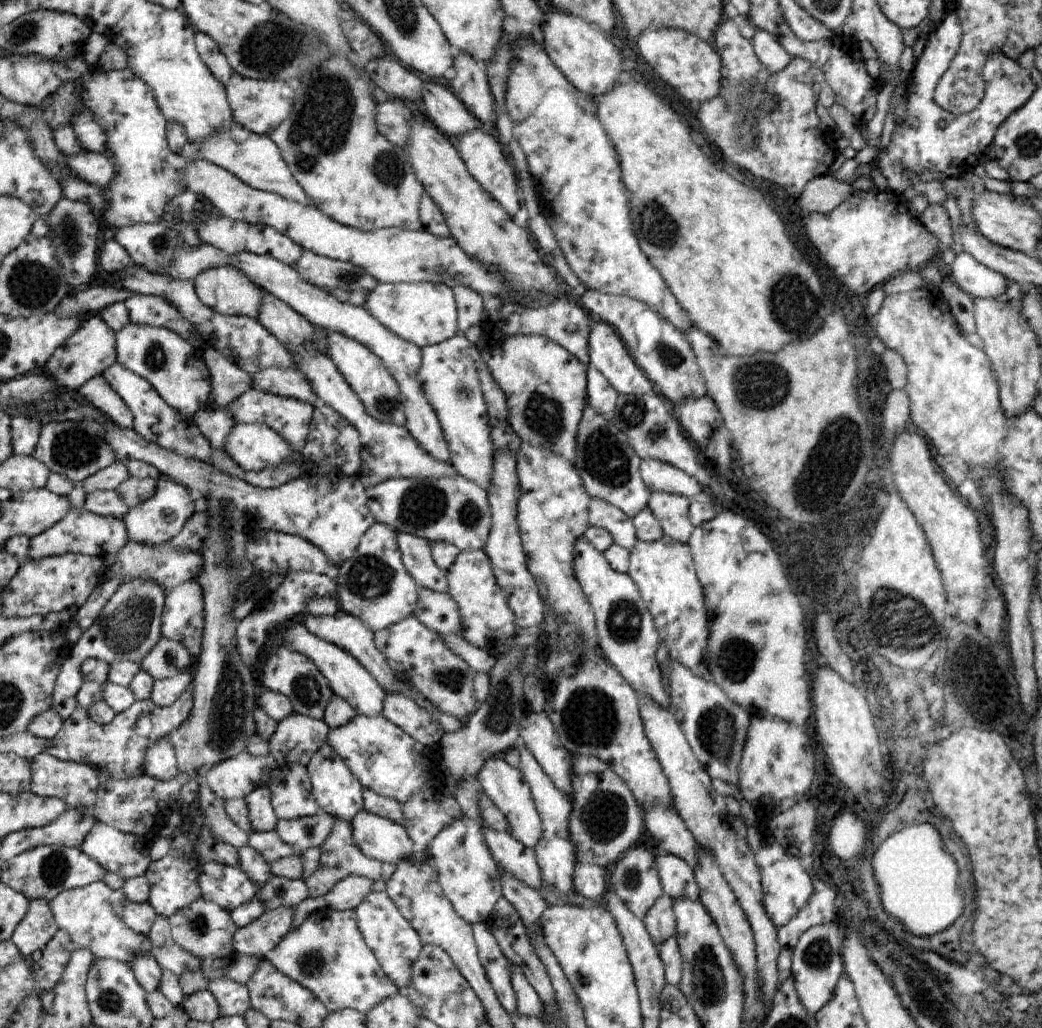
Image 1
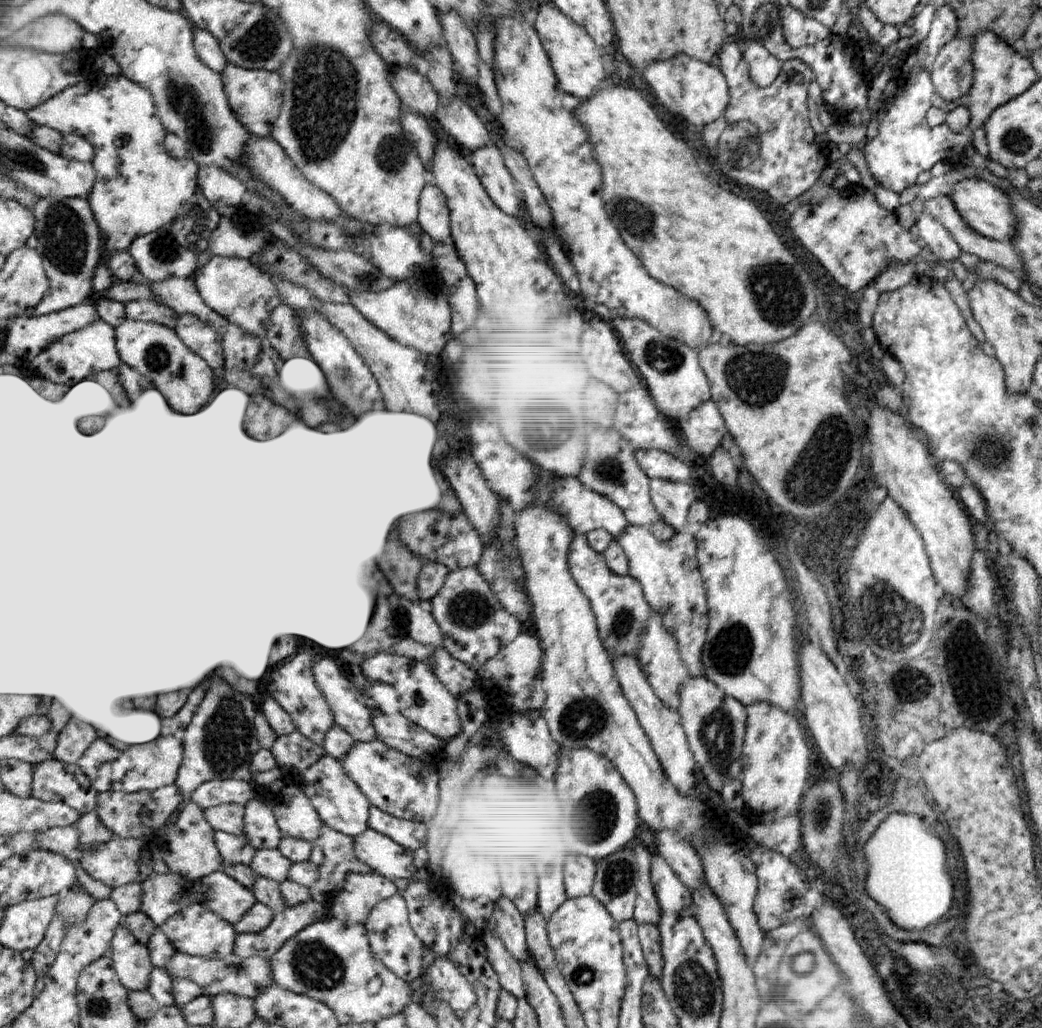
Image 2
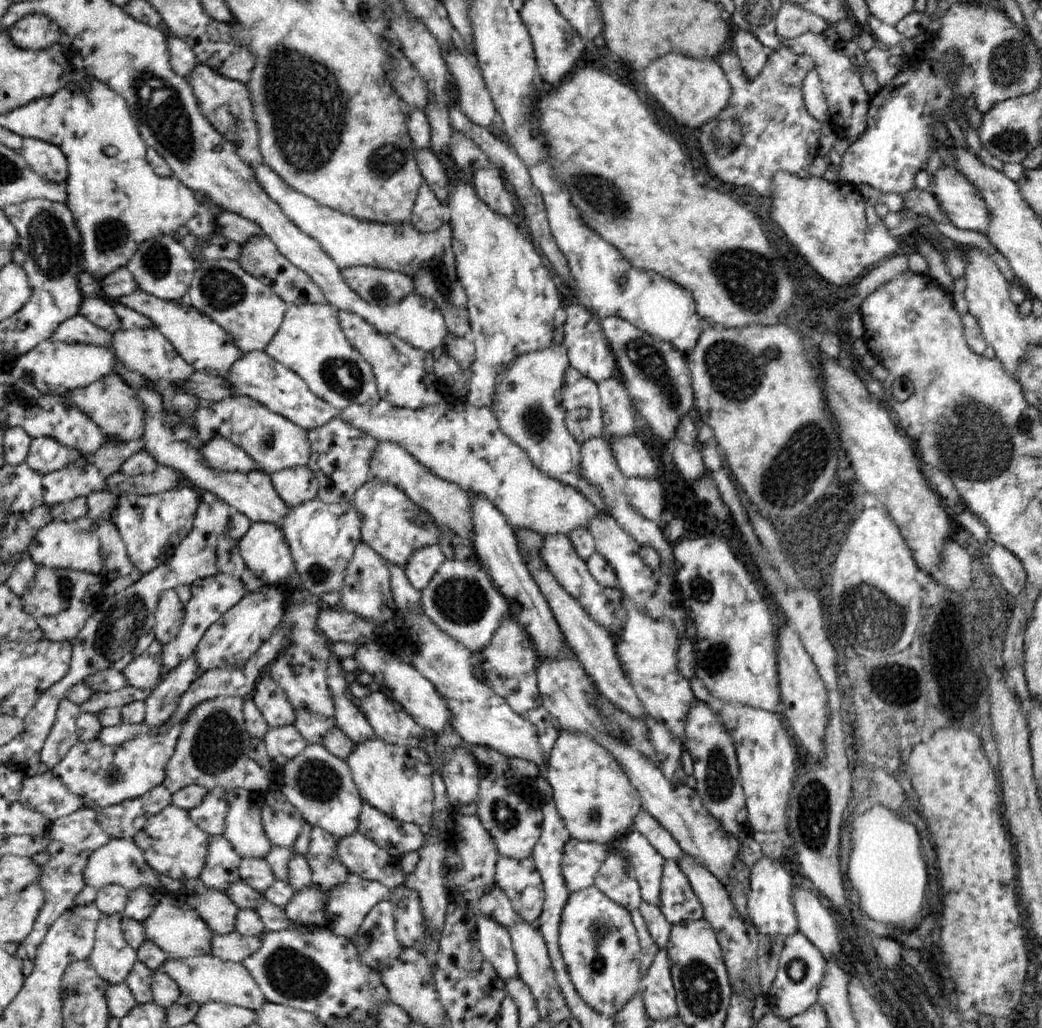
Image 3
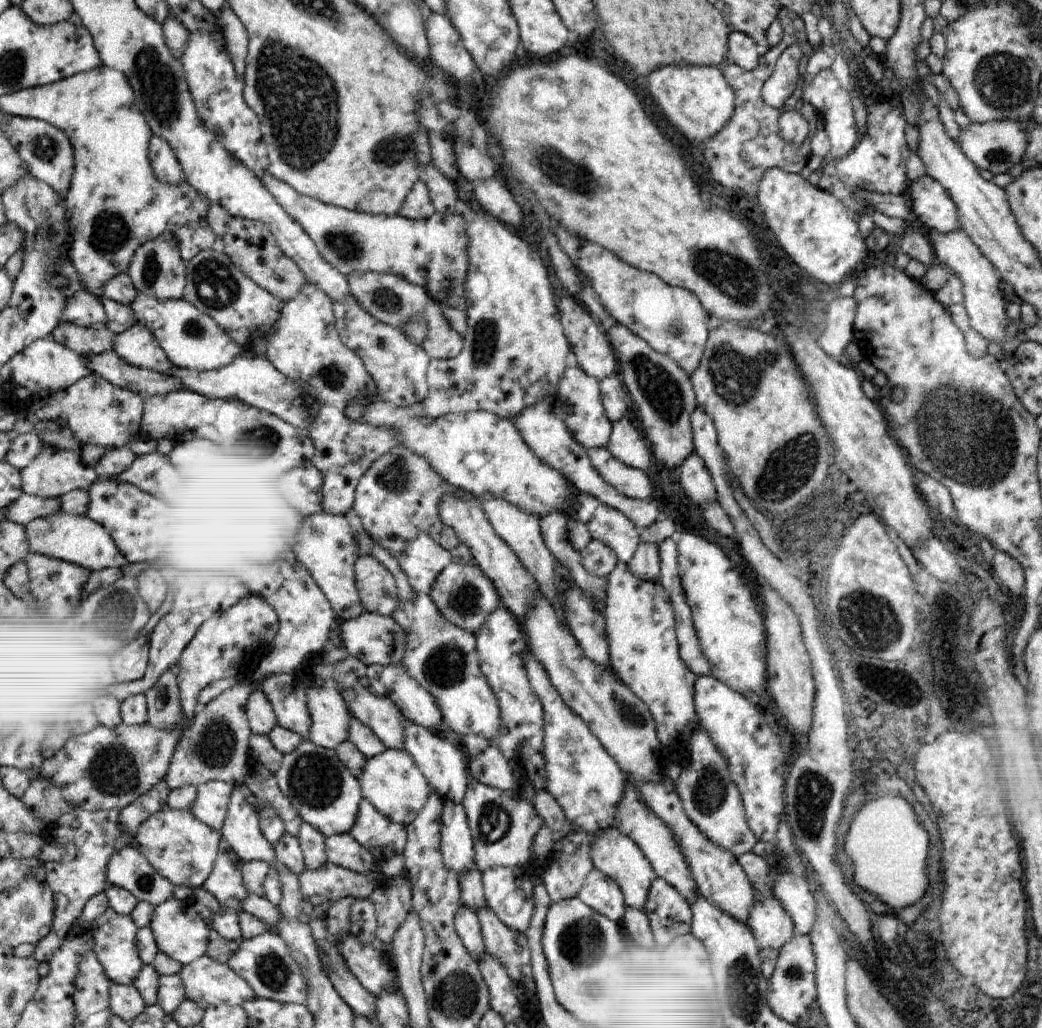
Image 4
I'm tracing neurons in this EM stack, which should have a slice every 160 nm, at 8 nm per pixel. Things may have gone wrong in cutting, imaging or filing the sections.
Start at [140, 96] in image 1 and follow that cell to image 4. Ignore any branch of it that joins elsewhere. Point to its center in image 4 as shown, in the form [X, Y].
[116, 204]

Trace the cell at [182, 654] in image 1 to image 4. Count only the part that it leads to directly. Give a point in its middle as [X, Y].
[130, 664]

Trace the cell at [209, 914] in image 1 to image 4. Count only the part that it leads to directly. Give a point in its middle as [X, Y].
[179, 930]

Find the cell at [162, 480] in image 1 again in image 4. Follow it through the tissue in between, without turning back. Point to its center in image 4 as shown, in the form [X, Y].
[142, 526]

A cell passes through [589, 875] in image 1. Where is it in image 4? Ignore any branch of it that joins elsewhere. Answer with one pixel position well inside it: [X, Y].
[568, 862]

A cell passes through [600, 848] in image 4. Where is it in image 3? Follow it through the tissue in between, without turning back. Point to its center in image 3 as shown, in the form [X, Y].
[647, 861]

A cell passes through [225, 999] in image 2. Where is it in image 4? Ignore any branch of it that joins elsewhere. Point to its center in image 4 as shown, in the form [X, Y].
[225, 1023]

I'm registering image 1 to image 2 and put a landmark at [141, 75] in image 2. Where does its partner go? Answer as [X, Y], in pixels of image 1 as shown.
[137, 70]

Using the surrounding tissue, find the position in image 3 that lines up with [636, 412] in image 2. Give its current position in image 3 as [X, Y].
[623, 408]

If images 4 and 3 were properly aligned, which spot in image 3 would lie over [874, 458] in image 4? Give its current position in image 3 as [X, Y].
[871, 455]

